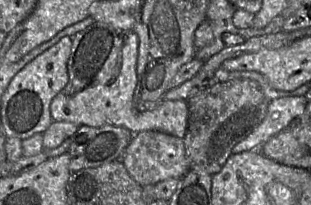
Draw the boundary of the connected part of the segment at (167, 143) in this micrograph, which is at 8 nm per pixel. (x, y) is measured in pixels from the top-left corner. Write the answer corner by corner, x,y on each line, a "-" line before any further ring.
154,130
134,134
123,153
121,162
129,175
142,187
155,185
168,178
181,179
191,168
183,138

